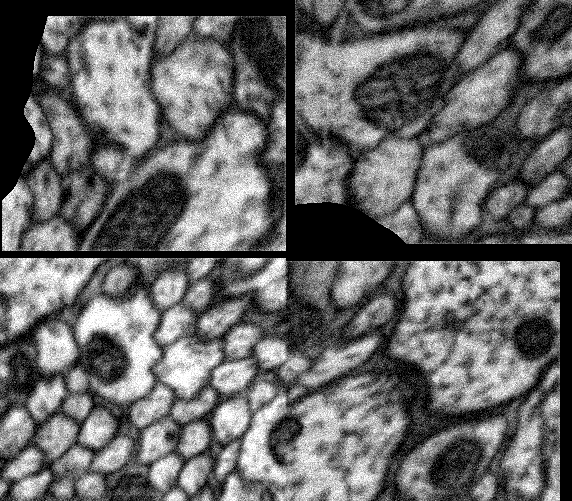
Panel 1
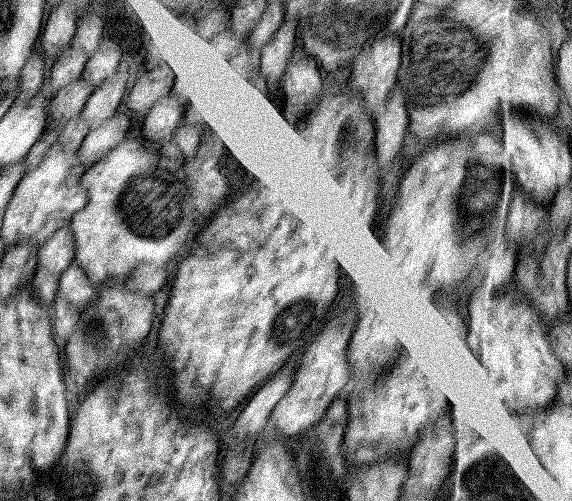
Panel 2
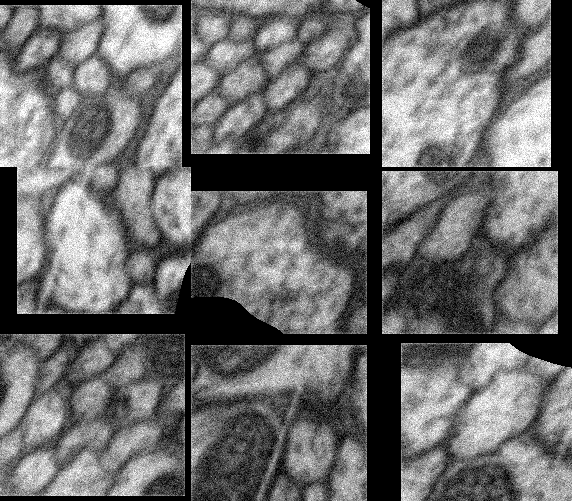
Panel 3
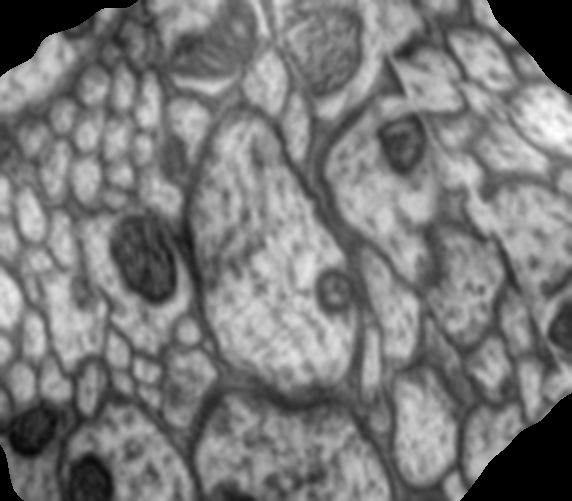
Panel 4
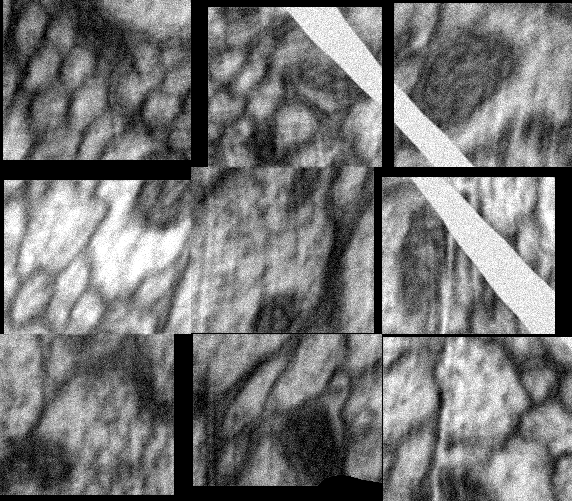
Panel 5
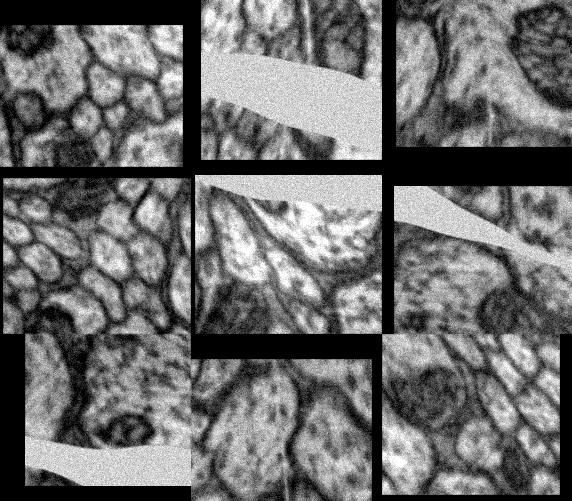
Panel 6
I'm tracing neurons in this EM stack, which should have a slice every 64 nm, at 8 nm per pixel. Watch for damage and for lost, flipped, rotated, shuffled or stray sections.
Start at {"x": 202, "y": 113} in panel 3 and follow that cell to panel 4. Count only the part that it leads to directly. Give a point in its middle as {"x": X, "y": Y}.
{"x": 120, "y": 173}

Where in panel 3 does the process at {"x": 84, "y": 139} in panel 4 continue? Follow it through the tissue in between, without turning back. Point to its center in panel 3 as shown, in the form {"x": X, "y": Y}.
{"x": 223, "y": 57}

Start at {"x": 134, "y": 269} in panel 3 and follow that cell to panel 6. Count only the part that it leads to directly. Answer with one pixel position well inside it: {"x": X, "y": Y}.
{"x": 192, "y": 423}

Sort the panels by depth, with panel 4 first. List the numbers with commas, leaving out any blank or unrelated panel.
4, 2, 5, 6, 1, 3

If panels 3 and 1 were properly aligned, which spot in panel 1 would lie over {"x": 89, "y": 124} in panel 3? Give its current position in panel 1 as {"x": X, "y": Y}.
{"x": 460, "y": 464}

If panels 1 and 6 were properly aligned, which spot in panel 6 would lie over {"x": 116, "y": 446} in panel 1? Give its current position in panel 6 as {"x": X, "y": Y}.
{"x": 64, "y": 255}

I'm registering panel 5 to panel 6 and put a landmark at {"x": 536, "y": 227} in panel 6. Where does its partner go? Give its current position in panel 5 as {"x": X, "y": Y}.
{"x": 12, "y": 393}

